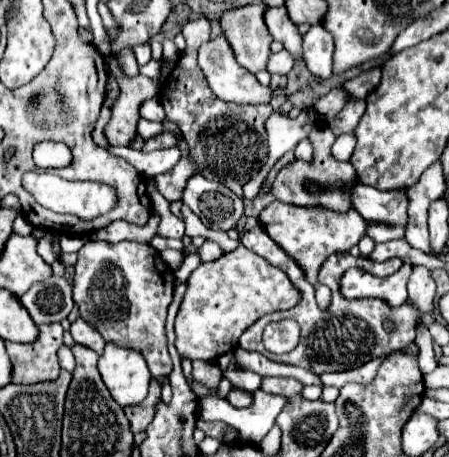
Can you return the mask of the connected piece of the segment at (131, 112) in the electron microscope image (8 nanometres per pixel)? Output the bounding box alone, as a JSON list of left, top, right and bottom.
[105,55,157,145]

